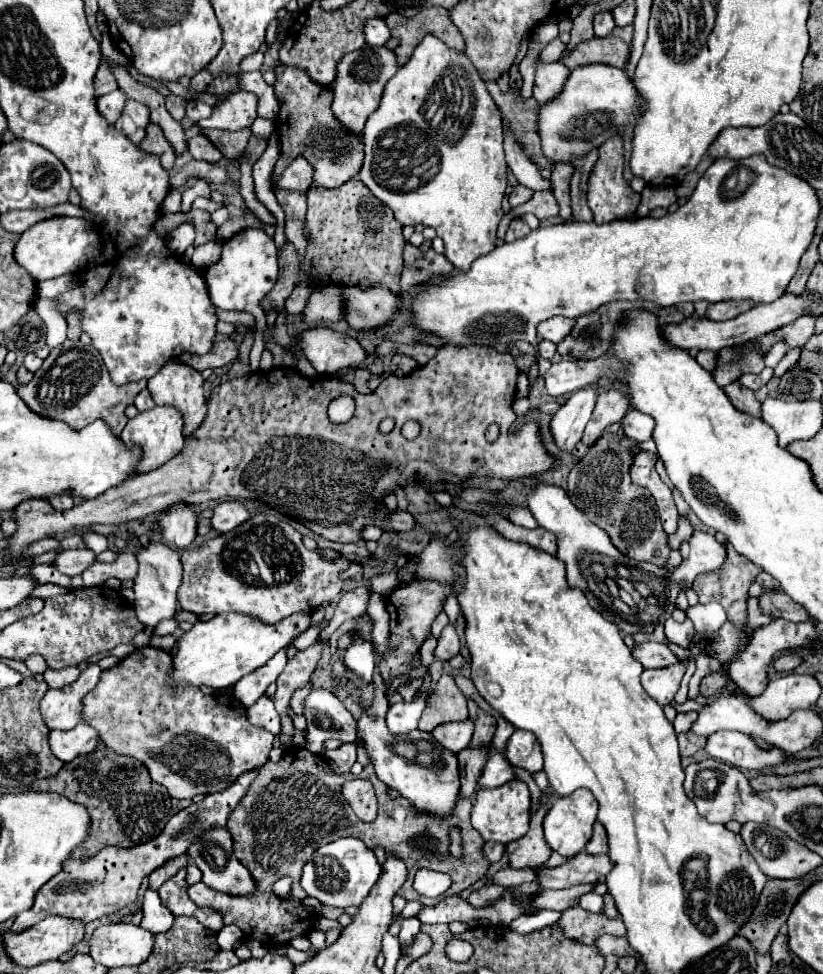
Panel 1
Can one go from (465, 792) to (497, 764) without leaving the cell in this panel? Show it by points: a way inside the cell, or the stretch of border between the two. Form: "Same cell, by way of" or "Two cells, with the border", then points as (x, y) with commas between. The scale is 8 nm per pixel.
Two cells, with the border (475, 793), (476, 784), (480, 777), (480, 772), (482, 772), (484, 764), (486, 764), (487, 762), (488, 747)

